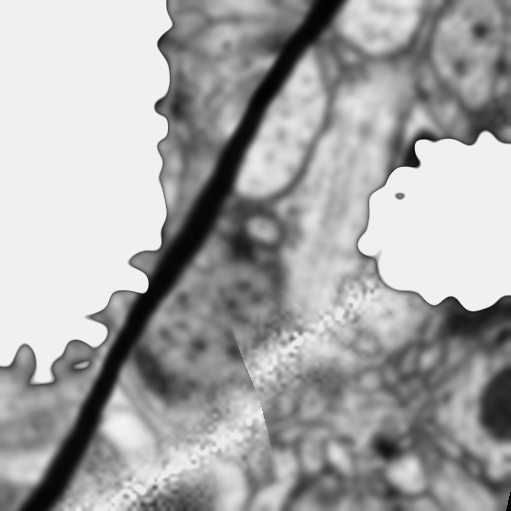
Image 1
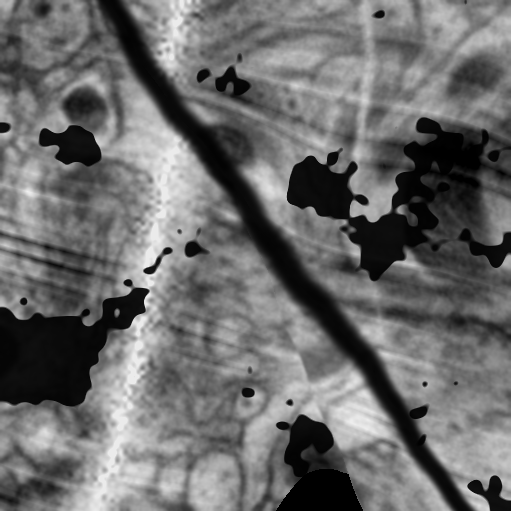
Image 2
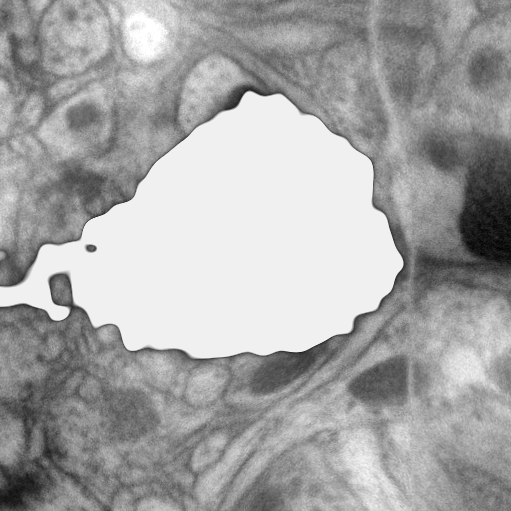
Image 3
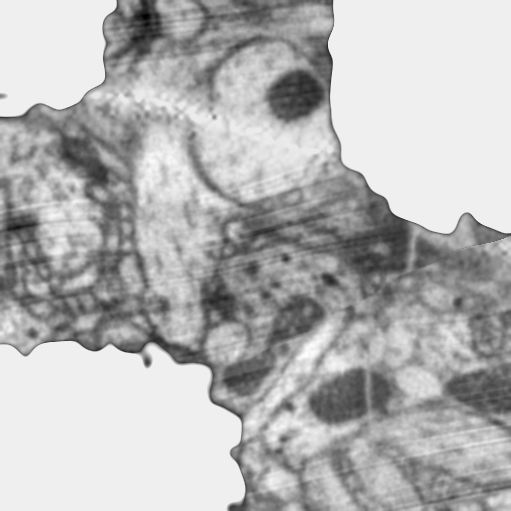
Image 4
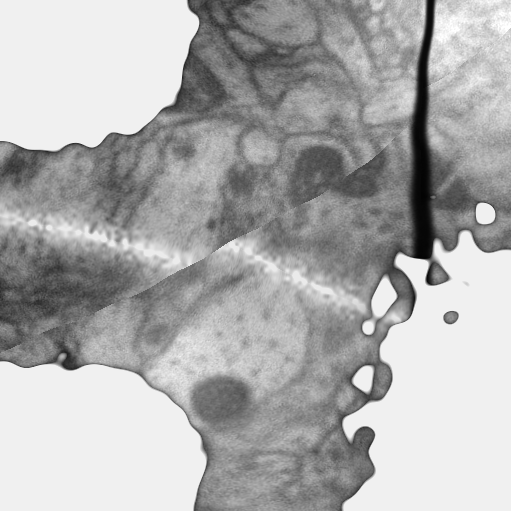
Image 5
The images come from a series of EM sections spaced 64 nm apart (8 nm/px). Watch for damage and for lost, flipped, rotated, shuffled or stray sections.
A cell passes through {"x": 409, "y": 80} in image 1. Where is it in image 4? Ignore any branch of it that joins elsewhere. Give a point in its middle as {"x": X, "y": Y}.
{"x": 179, "y": 216}

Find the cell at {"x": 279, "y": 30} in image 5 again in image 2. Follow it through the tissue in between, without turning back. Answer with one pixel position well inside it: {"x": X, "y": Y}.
{"x": 214, "y": 483}

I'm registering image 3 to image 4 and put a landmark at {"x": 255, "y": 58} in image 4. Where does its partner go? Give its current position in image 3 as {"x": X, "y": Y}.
{"x": 208, "y": 73}

